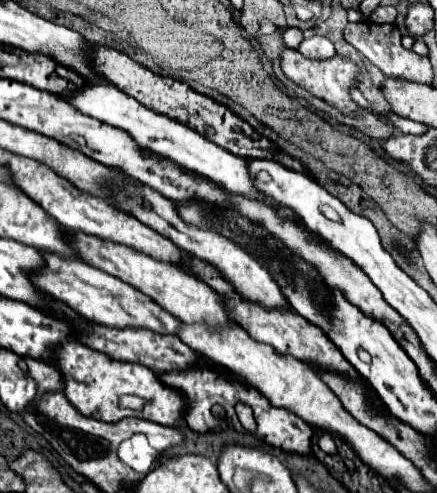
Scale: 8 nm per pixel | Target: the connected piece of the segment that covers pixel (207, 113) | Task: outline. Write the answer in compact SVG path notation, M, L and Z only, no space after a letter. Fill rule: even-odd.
M92 45L92 49L96 49L96 69L100 69L100 73L104 73L104 77L108 77L108 81L114 87L128 93L130 97L134 97L142 105L196 129L200 135L208 137L210 141L214 141L222 149L230 151L232 155L238 155L244 159L272 159L272 161L280 161L282 165L286 165L290 169L306 173L306 169L298 161L294 161L286 153L278 151L272 141L258 135L250 125L246 125L240 117L230 113L224 105L216 105L216 101L190 89L184 81L156 75L150 69L146 69L144 65L138 65L134 59L130 59L126 53L118 51L118 49L104 47L104 45Z

